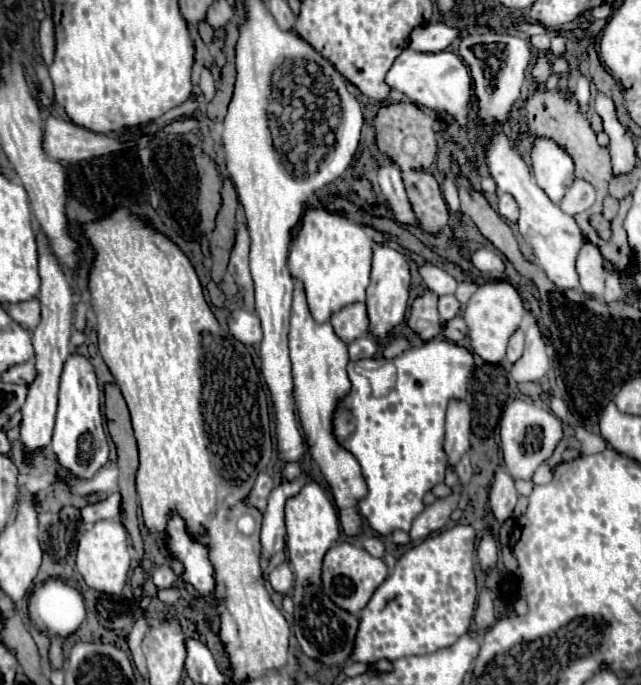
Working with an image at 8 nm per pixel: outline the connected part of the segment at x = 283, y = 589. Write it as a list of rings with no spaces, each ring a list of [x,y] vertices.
[[[285,562],[285,564],[277,566],[275,570],[271,570],[269,584],[273,586],[275,592],[287,594],[291,590],[291,586],[293,586],[293,570],[291,570],[291,566]]]

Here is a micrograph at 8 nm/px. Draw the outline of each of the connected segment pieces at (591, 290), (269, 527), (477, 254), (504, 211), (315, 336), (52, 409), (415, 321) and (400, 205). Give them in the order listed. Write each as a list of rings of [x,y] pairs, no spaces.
[[[585,242],[581,252],[579,252],[577,272],[579,272],[579,278],[581,278],[581,290],[585,294],[601,298],[603,288],[605,288],[607,268],[605,268],[605,260],[599,254],[599,250],[589,242]]]
[[[303,478],[281,482],[269,496],[269,504],[261,524],[261,560],[269,560],[275,552],[285,548],[285,502],[301,490]]]
[[[487,248],[475,250],[473,256],[471,256],[471,262],[481,272],[503,272],[503,260]]]
[[[509,194],[499,196],[499,214],[509,222],[517,222],[519,208],[517,208],[517,202],[513,200],[513,196],[509,196]]]
[[[295,280],[293,294],[293,312],[291,312],[291,330],[289,330],[289,356],[291,356],[291,374],[293,374],[293,402],[297,404],[297,416],[305,434],[305,442],[317,466],[321,468],[323,478],[329,482],[335,506],[339,510],[339,524],[347,536],[359,536],[363,532],[363,520],[359,514],[359,500],[365,496],[367,486],[361,476],[361,466],[355,456],[345,450],[333,434],[333,412],[337,410],[337,400],[347,396],[351,384],[347,378],[347,344],[339,340],[329,322],[317,324],[307,308],[305,292],[301,282]]]
[[[37,230],[37,248],[39,248],[39,278],[41,278],[41,292],[39,292],[39,304],[41,304],[41,322],[33,330],[33,350],[35,350],[35,370],[37,376],[33,384],[29,384],[27,400],[21,408],[23,420],[21,420],[21,442],[25,444],[27,454],[45,448],[51,442],[53,424],[55,424],[55,412],[57,412],[57,392],[59,392],[59,376],[63,370],[65,360],[71,354],[71,328],[73,328],[73,294],[67,282],[67,276],[57,264],[57,256],[49,252],[49,240],[45,240],[45,234]]]
[[[425,290],[421,296],[417,296],[411,304],[411,314],[407,318],[407,326],[421,338],[421,340],[433,340],[441,334],[441,320],[437,312],[437,294],[431,290]]]
[[[393,164],[381,166],[379,172],[377,172],[377,184],[379,184],[379,194],[381,194],[383,202],[393,212],[393,218],[399,224],[421,228],[419,220],[417,220],[417,216],[413,216],[413,208],[407,200],[399,168],[393,166]]]

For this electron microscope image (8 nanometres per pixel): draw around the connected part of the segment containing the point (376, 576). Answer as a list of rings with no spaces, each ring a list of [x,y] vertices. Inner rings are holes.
[[[341,542],[341,544],[335,544],[333,548],[329,548],[329,552],[325,554],[325,560],[323,560],[323,568],[321,568],[323,592],[333,600],[333,604],[337,604],[339,608],[353,612],[353,614],[359,614],[365,608],[365,604],[373,596],[375,588],[385,578],[387,578],[385,562],[349,542]]]

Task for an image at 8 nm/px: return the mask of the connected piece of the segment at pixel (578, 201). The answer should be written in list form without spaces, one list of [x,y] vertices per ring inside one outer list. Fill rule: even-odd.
[[[575,178],[559,206],[561,206],[561,210],[565,214],[573,216],[577,212],[585,212],[593,202],[595,202],[595,190],[593,190],[593,186],[587,180]]]

